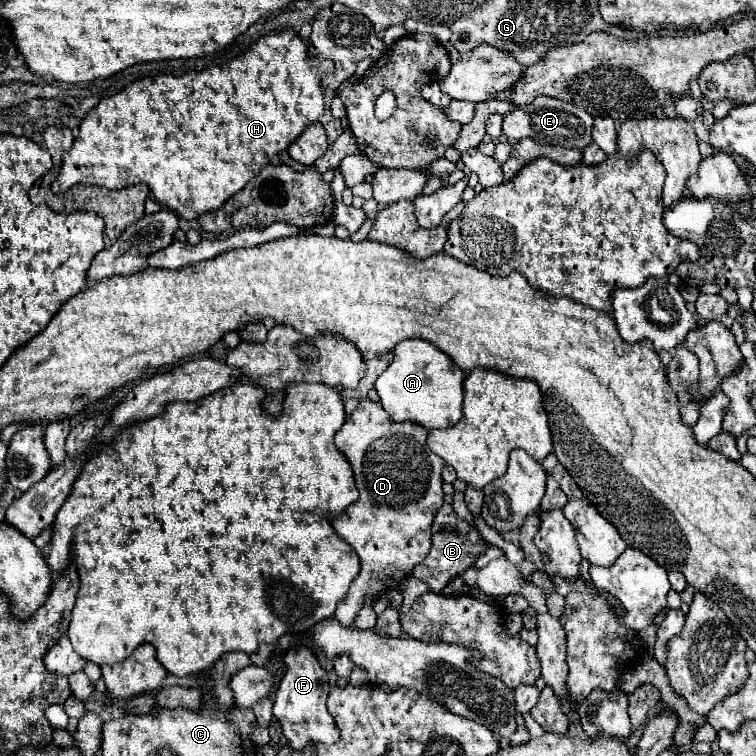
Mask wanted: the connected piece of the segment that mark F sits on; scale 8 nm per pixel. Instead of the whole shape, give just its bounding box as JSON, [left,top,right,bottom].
[273,646,339,750]

